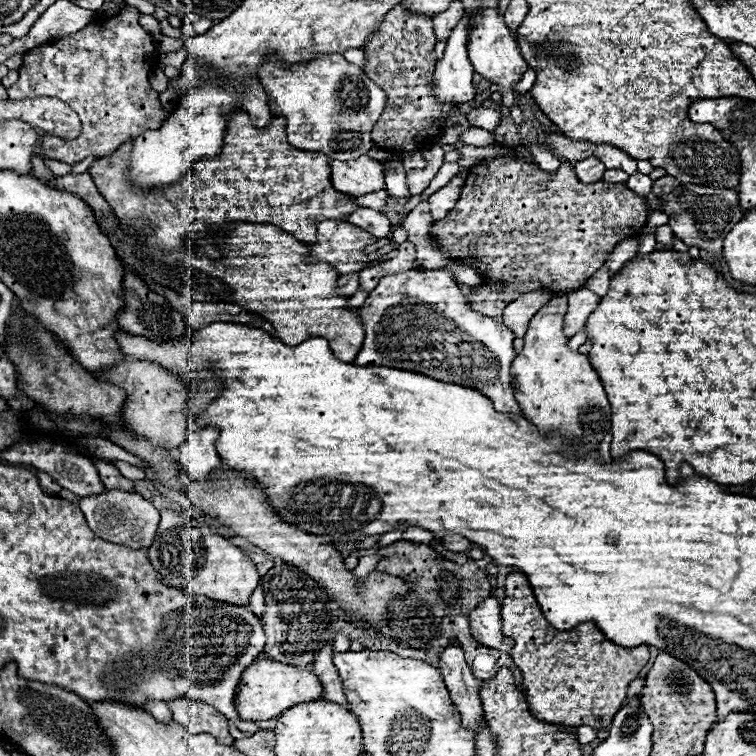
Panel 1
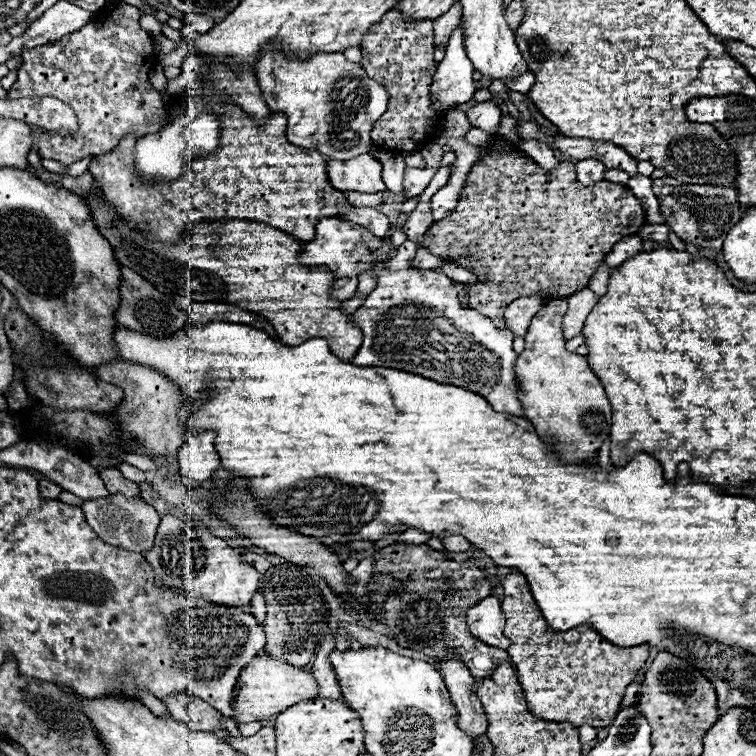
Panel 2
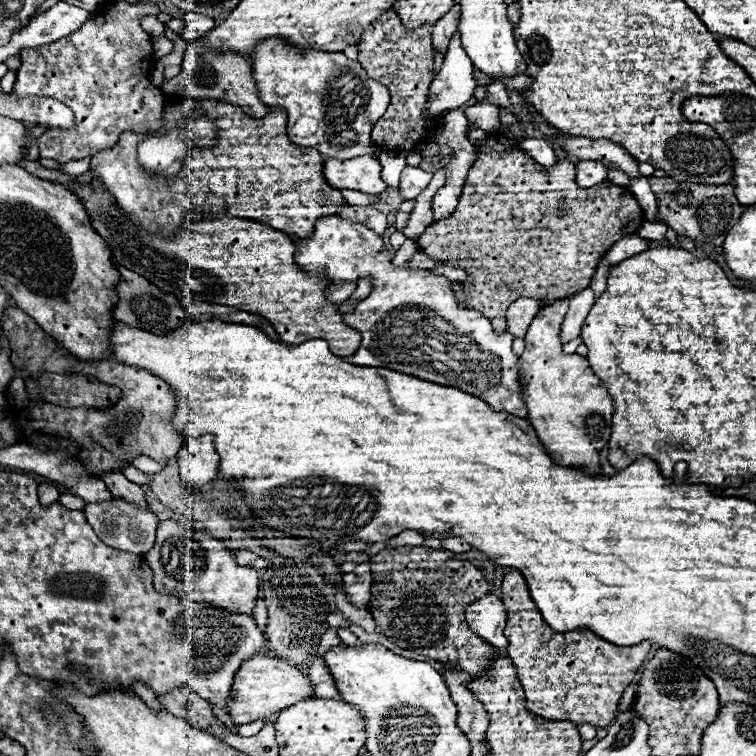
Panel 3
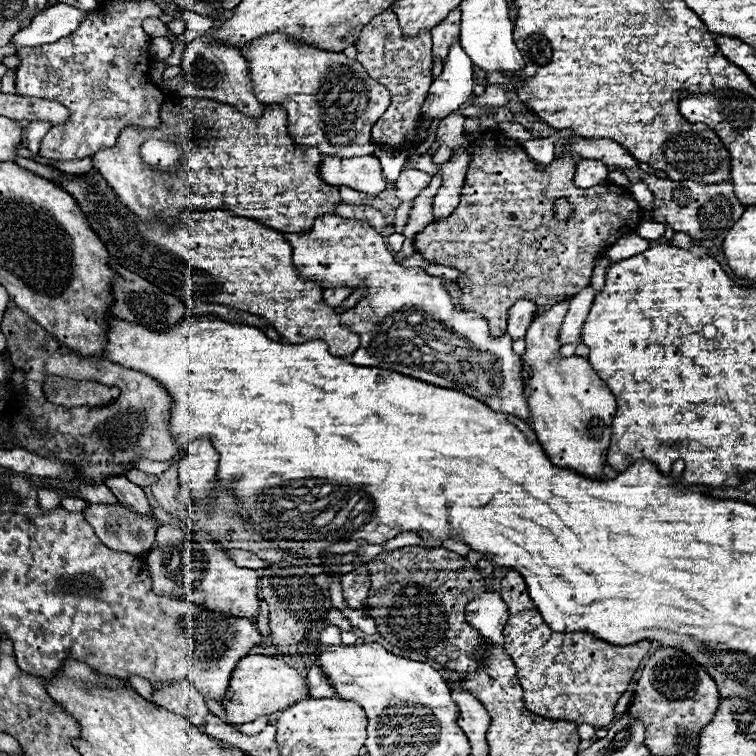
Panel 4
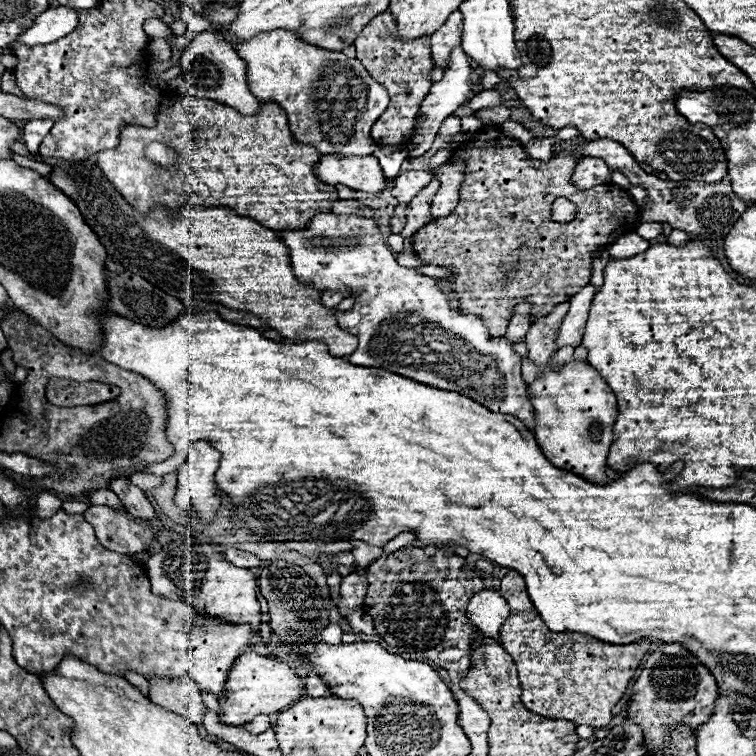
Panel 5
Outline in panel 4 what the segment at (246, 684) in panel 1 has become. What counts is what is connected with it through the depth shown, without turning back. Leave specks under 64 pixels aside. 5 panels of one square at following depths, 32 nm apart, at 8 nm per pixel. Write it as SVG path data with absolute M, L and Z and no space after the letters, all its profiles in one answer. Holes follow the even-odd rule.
M248 654L238 662L238 666L230 676L230 686L222 700L222 708L226 710L226 722L238 726L252 722L258 716L268 716L272 712L286 710L288 706L292 706L302 698L308 698L308 686L306 678L300 676L296 668L288 666L280 658Z

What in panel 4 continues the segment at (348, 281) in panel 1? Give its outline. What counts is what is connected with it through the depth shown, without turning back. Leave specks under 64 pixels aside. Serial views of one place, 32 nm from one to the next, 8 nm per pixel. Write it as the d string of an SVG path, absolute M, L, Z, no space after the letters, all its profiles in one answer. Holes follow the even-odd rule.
M330 288L330 290L326 290L324 292L324 302L328 304L328 306L332 306L332 308L336 308L336 306L340 306L348 296L352 294L352 288Z

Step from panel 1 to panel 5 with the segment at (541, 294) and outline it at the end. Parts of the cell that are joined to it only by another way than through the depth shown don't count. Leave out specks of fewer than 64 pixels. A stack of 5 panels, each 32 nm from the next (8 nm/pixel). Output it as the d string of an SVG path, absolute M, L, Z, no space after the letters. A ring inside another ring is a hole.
M522 302L516 306L516 312L508 324L508 332L506 332L506 338L510 344L518 344L526 338L528 334L528 328L530 328L530 322L528 322L528 312L530 312L530 304L528 302Z

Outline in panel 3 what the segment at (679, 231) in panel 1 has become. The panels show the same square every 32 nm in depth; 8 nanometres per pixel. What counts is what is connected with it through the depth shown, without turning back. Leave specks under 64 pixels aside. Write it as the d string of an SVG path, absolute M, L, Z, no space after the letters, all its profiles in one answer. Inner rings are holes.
M648 176L650 188L658 204L658 220L668 224L676 234L684 234L694 242L708 242L712 246L722 246L726 232L740 220L744 206L734 196L732 184L694 184L676 182L670 178Z

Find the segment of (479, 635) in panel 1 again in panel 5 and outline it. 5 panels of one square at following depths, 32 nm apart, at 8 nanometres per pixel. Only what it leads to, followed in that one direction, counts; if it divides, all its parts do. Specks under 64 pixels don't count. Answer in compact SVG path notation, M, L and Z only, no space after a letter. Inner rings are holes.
M482 590L474 594L468 602L466 616L490 638L498 640L500 626L504 624L506 616L510 616L510 608L506 600L496 590Z

